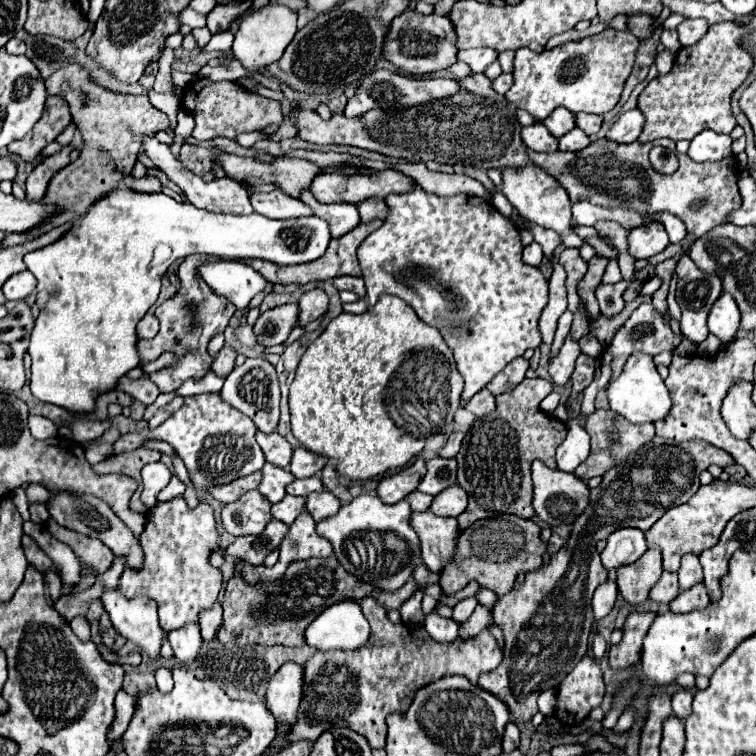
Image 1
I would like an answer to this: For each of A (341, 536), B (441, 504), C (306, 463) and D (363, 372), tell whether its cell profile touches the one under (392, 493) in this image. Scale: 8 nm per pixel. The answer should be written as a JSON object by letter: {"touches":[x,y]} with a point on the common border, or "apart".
{"A":{"touches":[387,503]},"B":"apart","C":"apart","D":{"touches":[408,463]}}

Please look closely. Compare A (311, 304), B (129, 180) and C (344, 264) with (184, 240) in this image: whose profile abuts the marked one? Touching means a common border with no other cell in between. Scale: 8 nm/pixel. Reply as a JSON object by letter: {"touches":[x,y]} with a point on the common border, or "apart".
{"A":"apart","B":{"touches":[143,191]},"C":{"touches":[289,264]}}

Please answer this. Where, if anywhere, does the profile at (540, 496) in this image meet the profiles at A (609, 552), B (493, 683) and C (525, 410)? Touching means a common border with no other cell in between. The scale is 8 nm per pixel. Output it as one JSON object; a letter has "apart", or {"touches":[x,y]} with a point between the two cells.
{"A":"apart","B":{"touches":[584,509]},"C":{"touches":[532,479]}}

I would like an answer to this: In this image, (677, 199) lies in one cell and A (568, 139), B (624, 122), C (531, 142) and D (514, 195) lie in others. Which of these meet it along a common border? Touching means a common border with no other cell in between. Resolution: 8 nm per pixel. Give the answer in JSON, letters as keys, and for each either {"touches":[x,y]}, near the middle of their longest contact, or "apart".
{"A":{"touches":[573,151]},"B":{"touches":[620,142]},"C":{"touches":[542,152]},"D":{"touches":[553,178]}}

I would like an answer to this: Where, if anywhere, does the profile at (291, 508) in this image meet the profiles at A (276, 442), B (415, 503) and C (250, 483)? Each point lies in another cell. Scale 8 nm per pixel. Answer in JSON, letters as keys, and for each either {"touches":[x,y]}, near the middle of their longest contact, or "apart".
{"A":"apart","B":"apart","C":"apart"}

